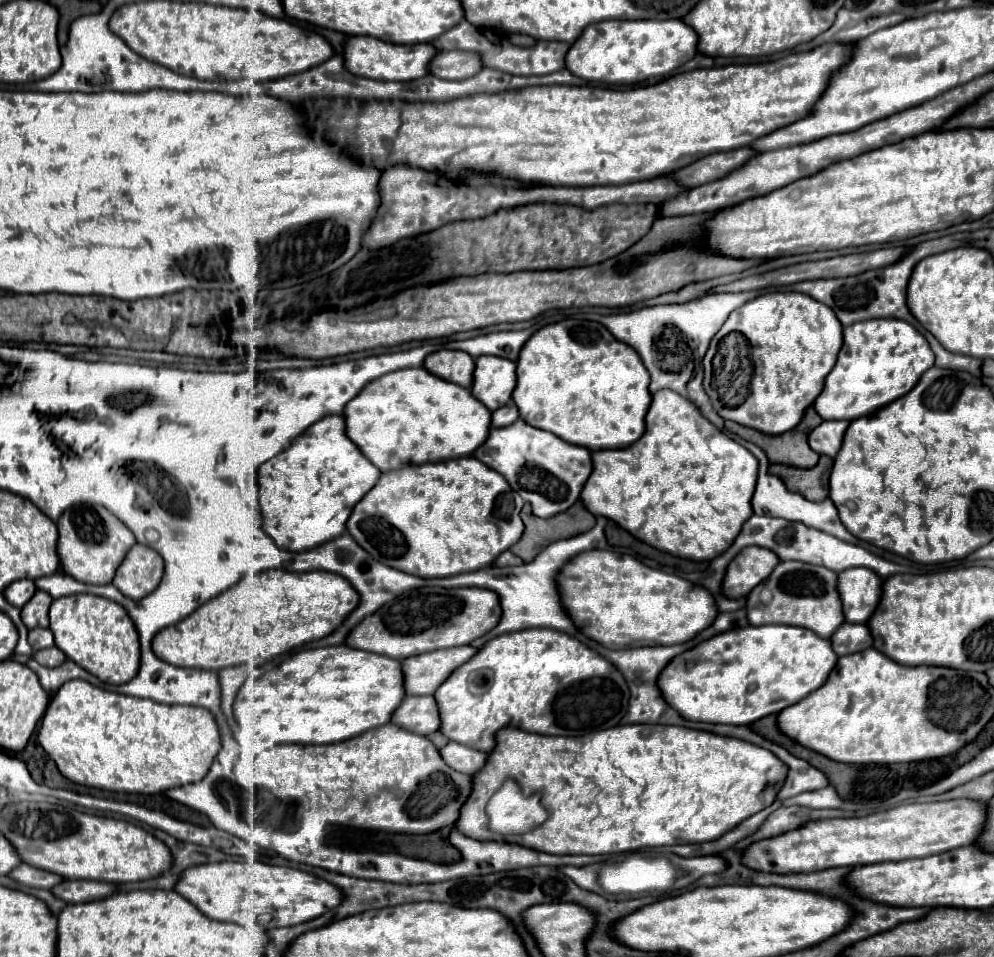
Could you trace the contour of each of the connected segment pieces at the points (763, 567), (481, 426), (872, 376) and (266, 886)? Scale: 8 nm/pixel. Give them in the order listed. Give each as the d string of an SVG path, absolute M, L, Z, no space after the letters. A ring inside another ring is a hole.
M747 547L729 563L723 579L723 593L731 599L749 595L757 583L771 575L777 563L779 559L773 555L773 551L765 547Z
M419 367L393 371L365 385L361 393L345 407L345 421L349 439L353 439L353 443L357 443L363 455L385 473L407 465L437 463L473 455L473 451L489 435L491 411L479 399L475 399L467 387L443 381Z
M869 319L843 329L843 347L837 365L825 379L823 393L813 407L821 419L847 419L869 415L911 391L921 375L933 367L935 355L927 339L901 319Z
M221 861L189 867L175 891L215 921L233 921L237 925L255 923L267 931L313 921L341 905L341 899L345 899L333 883L325 883L325 879L317 879L313 873L261 861Z

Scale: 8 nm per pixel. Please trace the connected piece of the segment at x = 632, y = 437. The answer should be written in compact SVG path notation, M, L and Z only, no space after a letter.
M565 319L541 327L521 349L517 363L517 387L513 401L525 423L549 431L567 443L585 449L615 449L635 443L645 431L645 415L651 403L649 373L637 351L617 341L601 323Z

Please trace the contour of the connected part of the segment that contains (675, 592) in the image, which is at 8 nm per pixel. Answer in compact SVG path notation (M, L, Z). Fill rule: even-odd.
M585 551L573 557L557 577L563 605L567 607L577 629L609 649L647 647L647 645L677 645L697 637L703 629L713 625L719 611L713 607L713 595L703 585L695 585L677 575L669 575L659 569L651 569L631 555L615 551Z

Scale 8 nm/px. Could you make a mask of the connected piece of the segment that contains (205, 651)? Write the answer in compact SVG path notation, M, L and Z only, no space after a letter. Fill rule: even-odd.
M263 571L259 575L247 575L229 591L209 599L209 603L201 605L187 619L177 625L161 629L153 637L153 651L161 661L167 661L177 667L195 667L195 669L225 669L235 665L251 665L261 667L263 663L275 659L281 653L293 651L305 643L323 639L331 635L359 605L359 595L353 585L329 571L307 571L307 573L291 573L291 571Z

